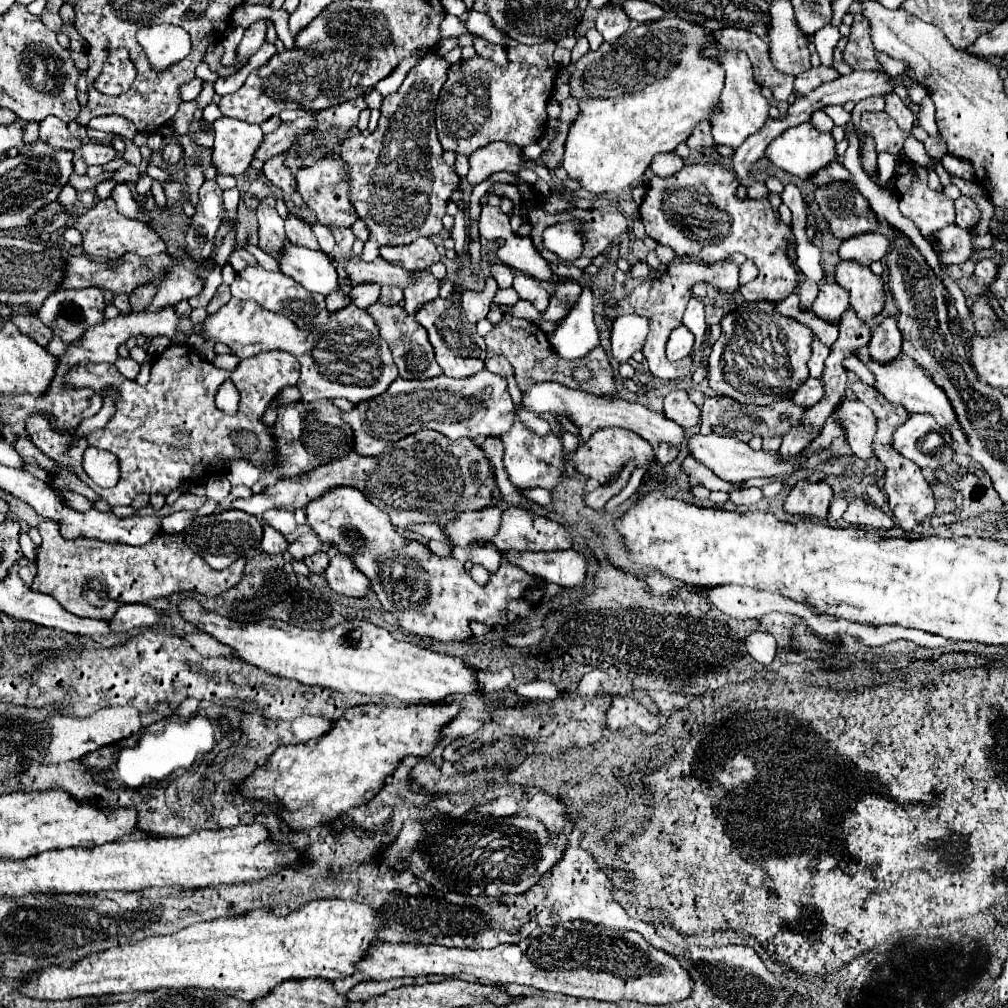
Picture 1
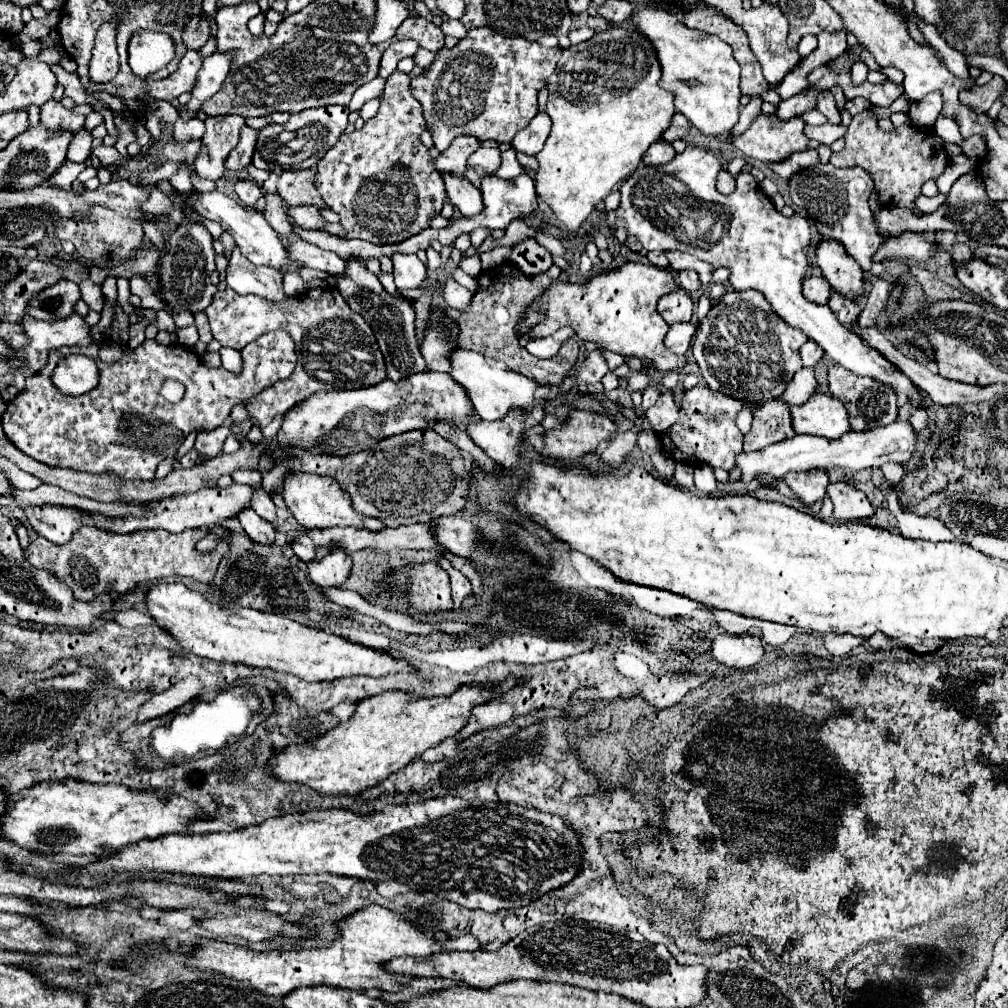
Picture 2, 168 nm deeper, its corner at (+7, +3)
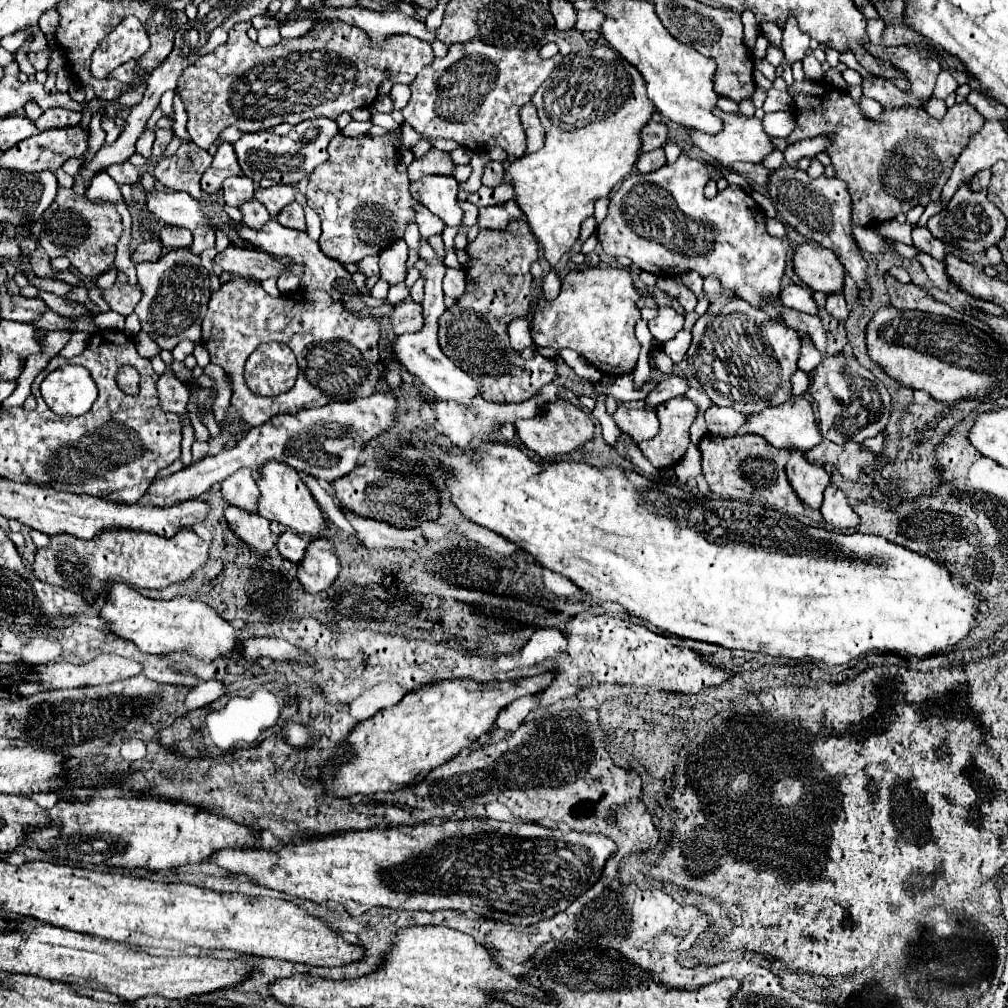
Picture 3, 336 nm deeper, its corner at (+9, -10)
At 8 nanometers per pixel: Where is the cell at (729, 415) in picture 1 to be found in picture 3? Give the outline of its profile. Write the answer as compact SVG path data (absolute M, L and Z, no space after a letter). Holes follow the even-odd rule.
M686 397L670 399L656 409L662 425L658 437L638 443L638 449L656 469L674 467L684 457L690 445L690 427L698 411L698 405Z

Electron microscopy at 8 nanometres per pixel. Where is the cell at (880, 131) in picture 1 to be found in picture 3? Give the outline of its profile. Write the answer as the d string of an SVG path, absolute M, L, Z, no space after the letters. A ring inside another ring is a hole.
M802 81L788 87L788 91L796 101L796 129L788 137L788 143L796 143L800 139L808 139L816 135L828 135L828 133L834 137L834 145L826 149L826 153L832 159L836 177L848 183L848 189L854 197L854 225L872 225L880 221L890 221L898 213L908 213L918 203L918 199L898 199L890 195L888 187L892 185L932 185L928 189L942 189L942 185L948 181L952 173L952 165L956 157L968 145L970 137L978 133L978 129L982 129L986 123L986 119L966 101L950 107L942 121L936 121L924 109L916 109L916 107L886 109L880 119L864 119L858 107L854 105L852 97L846 91L836 89L828 83L824 87L824 83Z

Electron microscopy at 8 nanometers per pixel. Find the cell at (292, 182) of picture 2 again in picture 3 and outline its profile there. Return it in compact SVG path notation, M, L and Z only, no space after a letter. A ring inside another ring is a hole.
M274 185L270 189L258 189L254 193L254 199L262 201L262 205L266 205L268 213L272 215L272 219L278 217L278 213L294 203L294 187L292 185Z

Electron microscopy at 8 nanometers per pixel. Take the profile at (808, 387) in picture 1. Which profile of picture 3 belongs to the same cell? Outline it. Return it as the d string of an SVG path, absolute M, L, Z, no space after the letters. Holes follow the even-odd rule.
M706 433L698 447L702 451L702 469L710 485L712 497L758 503L758 505L782 511L790 517L804 515L804 517L814 519L820 527L824 527L822 513L814 509L806 509L802 503L798 503L798 499L794 497L794 491L790 489L786 481L784 465L790 459L788 449L774 449L764 437L754 435L754 433L734 435L734 437L716 437L716 435Z

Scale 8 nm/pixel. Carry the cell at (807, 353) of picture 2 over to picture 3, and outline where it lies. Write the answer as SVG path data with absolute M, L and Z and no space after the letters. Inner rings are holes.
M804 339L802 341L802 355L798 359L798 367L810 375L818 367L820 361L822 361L822 353L810 341Z

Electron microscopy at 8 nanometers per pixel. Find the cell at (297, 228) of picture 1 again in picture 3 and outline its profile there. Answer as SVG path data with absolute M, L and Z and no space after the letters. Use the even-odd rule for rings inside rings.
M248 201L248 205L240 207L240 211L244 213L244 225L252 227L252 229L262 229L268 221L270 221L270 215L266 211L266 207L260 203L260 201Z

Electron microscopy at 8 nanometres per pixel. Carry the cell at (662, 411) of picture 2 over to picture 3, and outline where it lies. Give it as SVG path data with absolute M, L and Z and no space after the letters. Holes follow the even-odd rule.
M618 407L612 417L618 423L620 431L626 431L628 435L632 435L636 443L646 441L650 437L656 437L658 431L660 431L658 415L656 415L654 409L626 409L626 407Z

